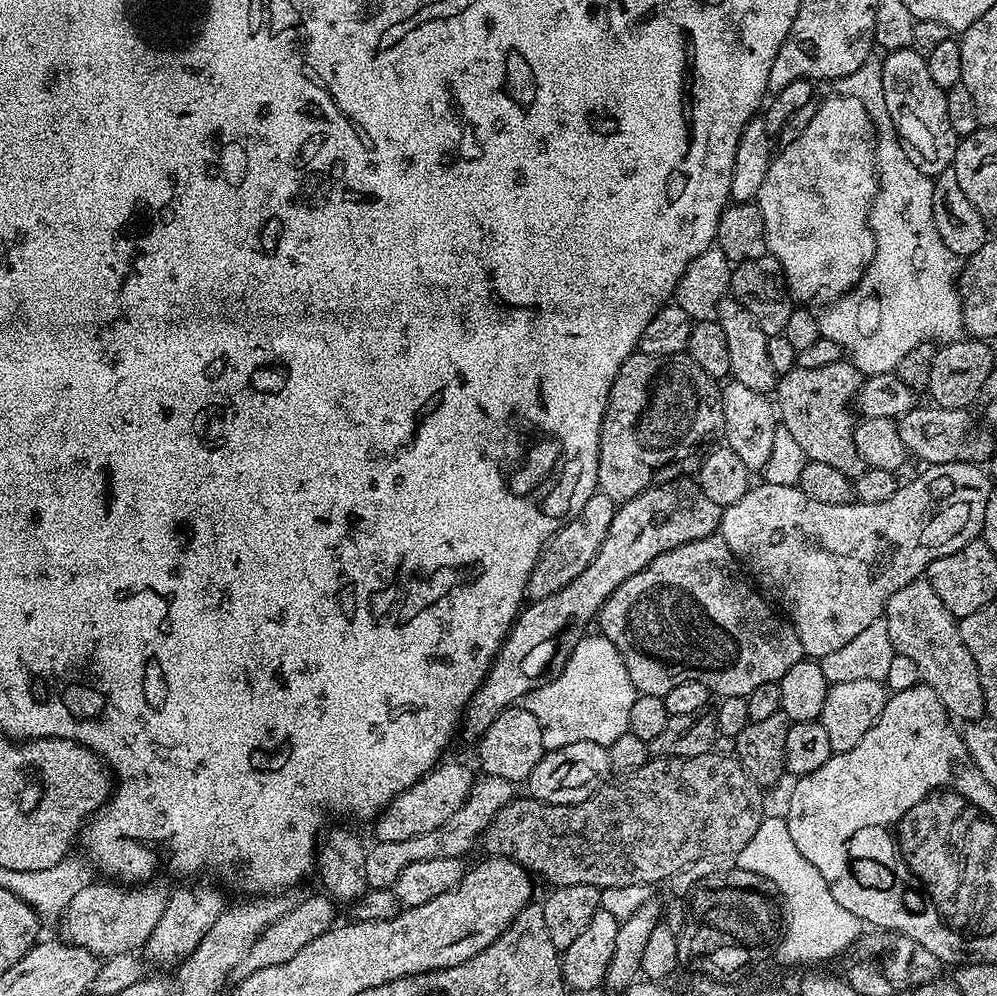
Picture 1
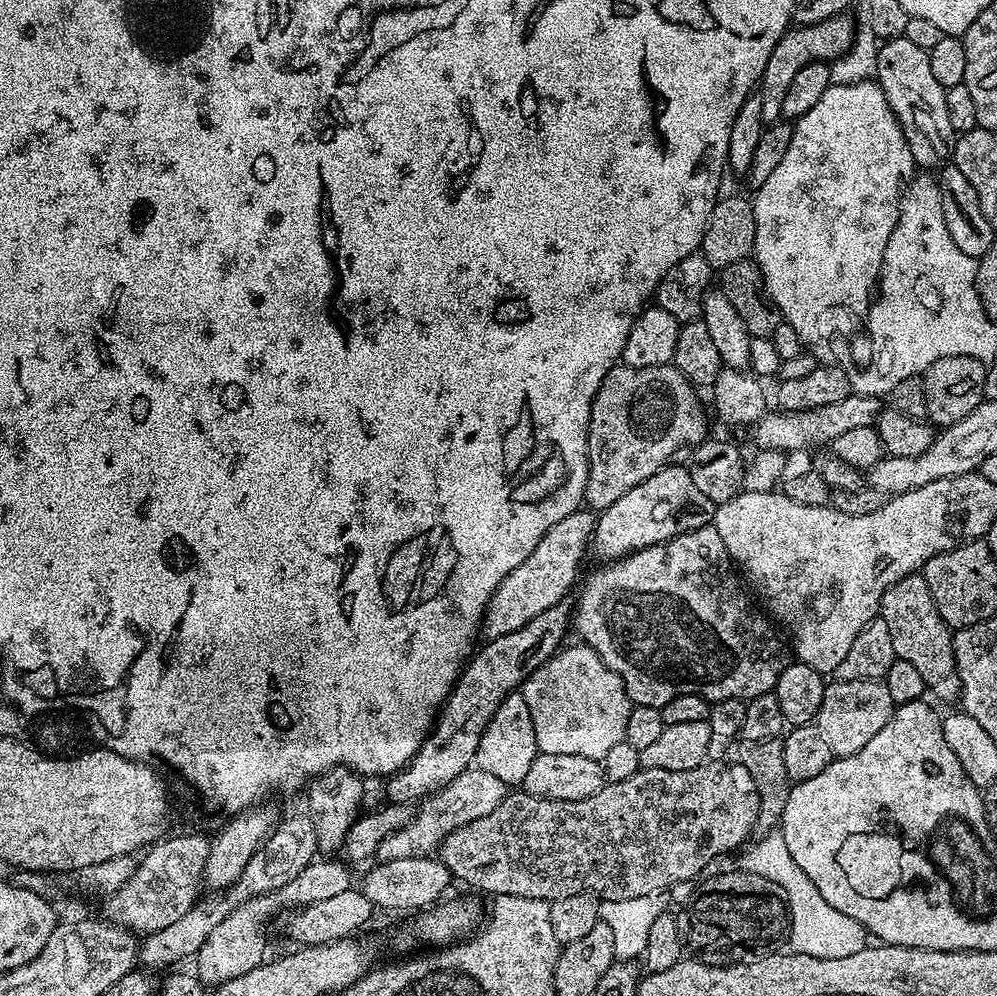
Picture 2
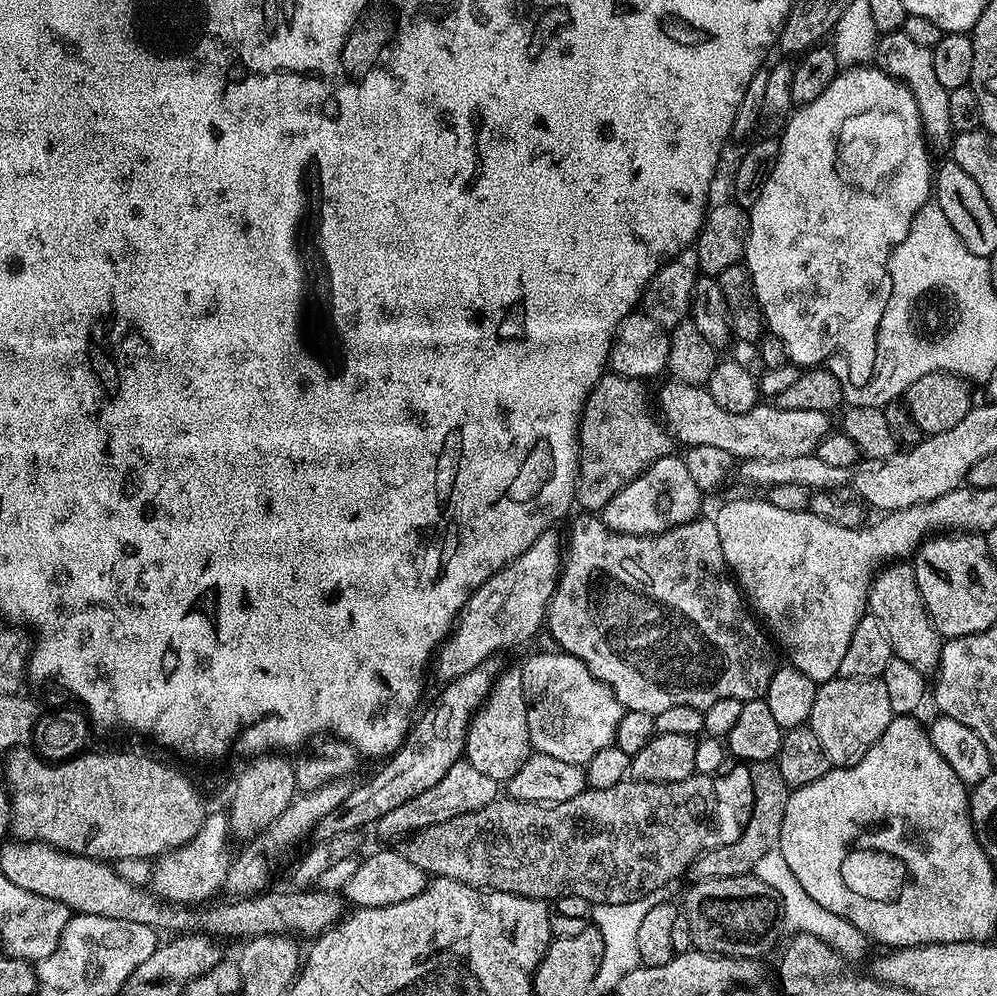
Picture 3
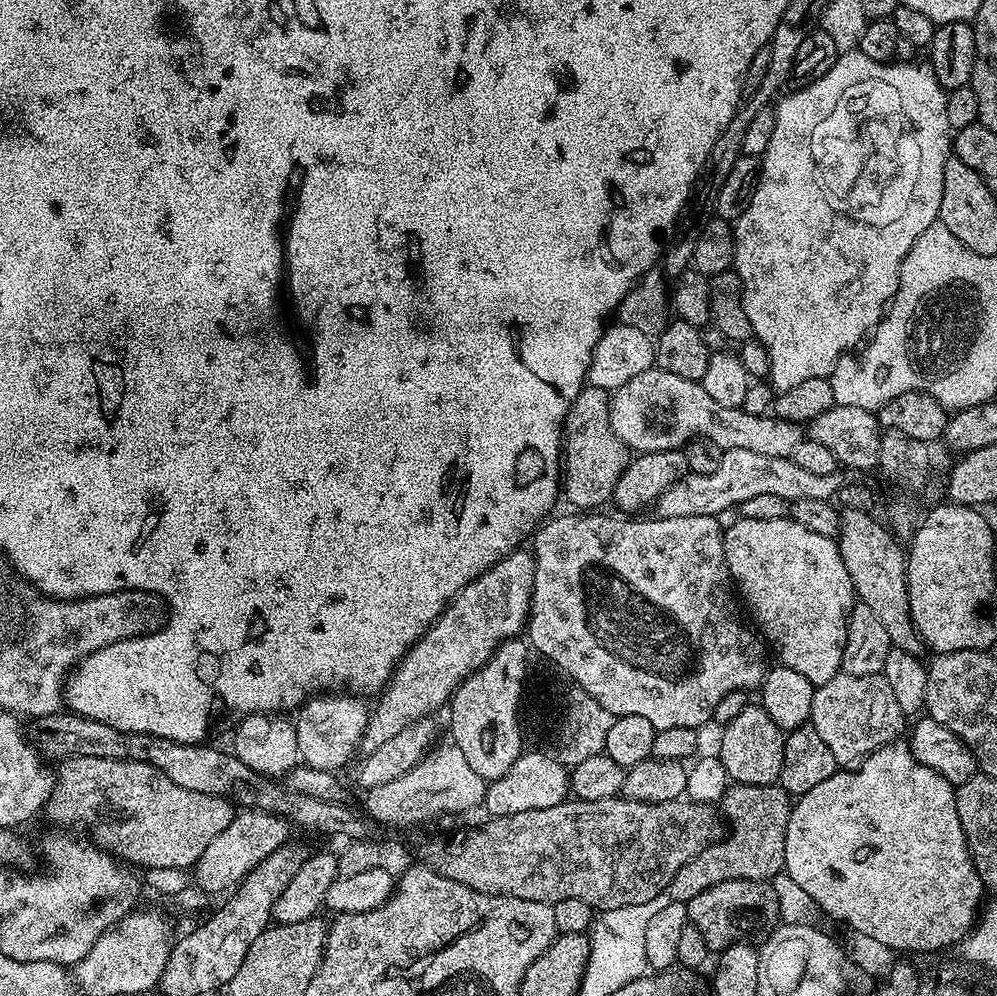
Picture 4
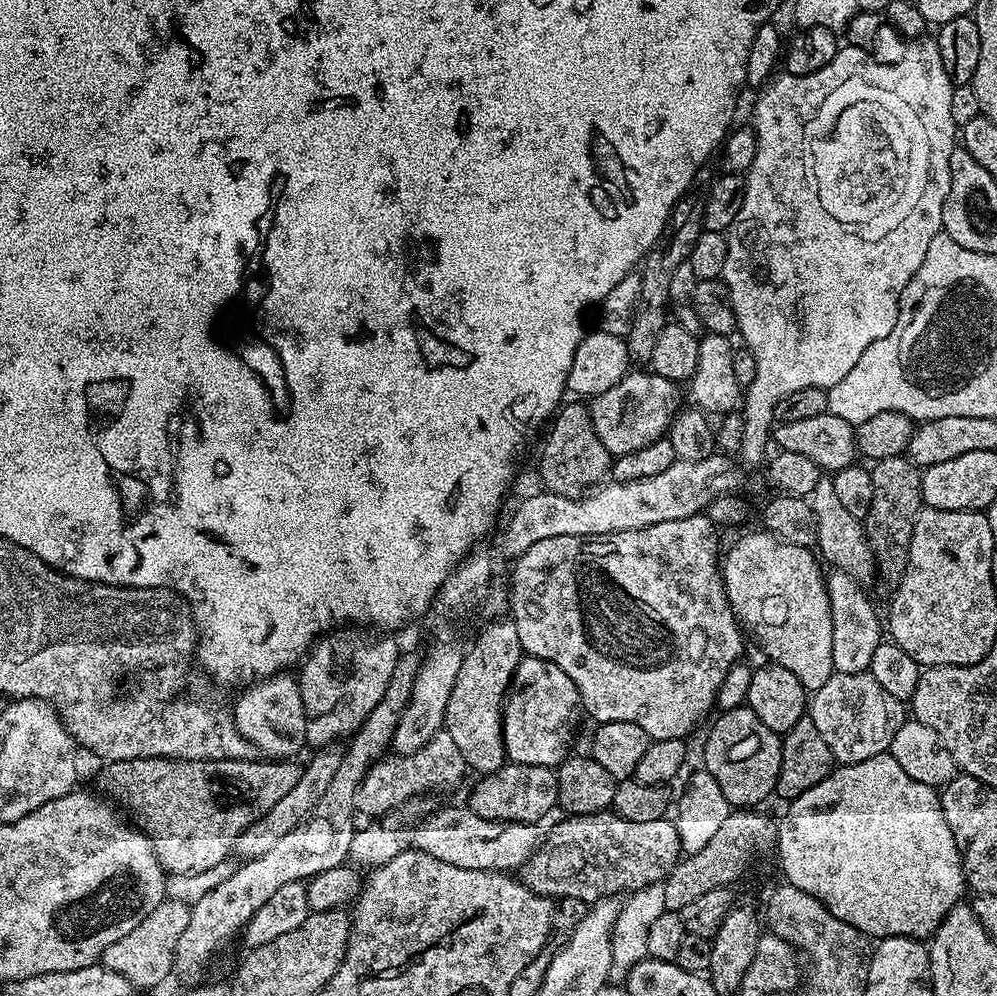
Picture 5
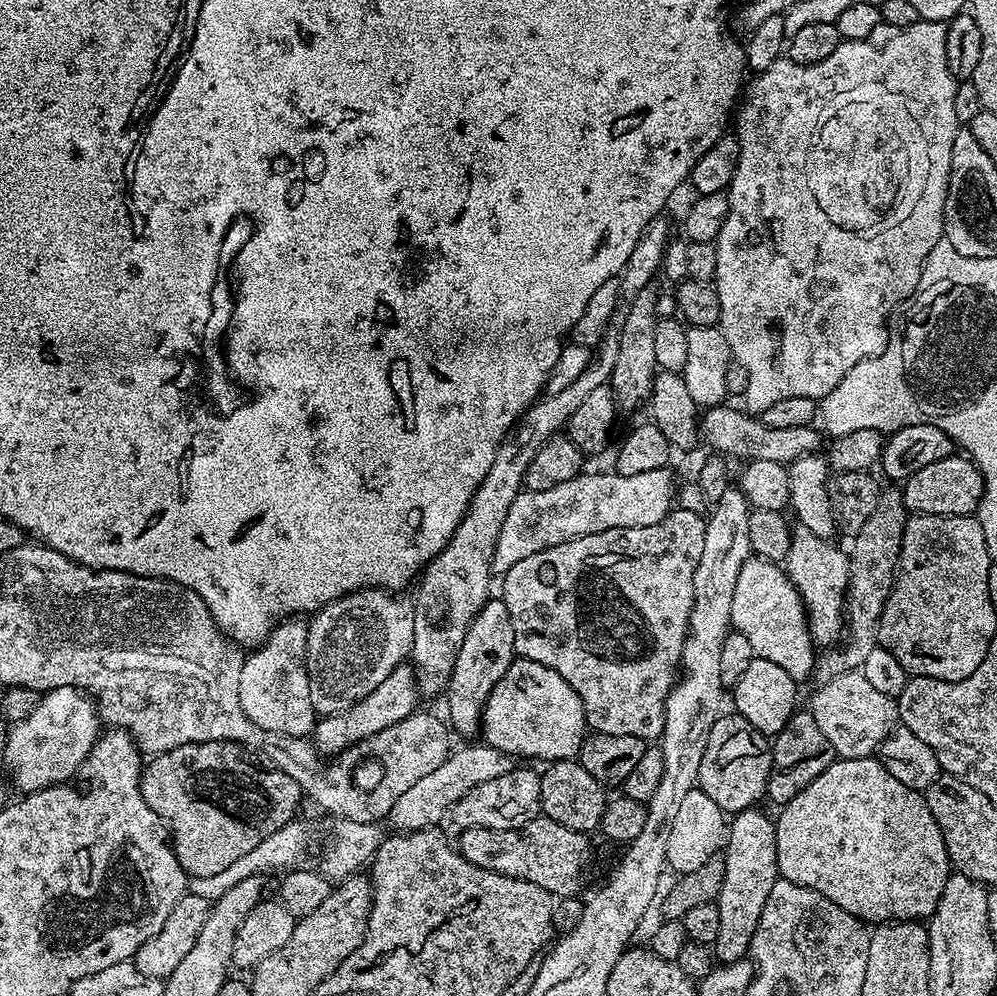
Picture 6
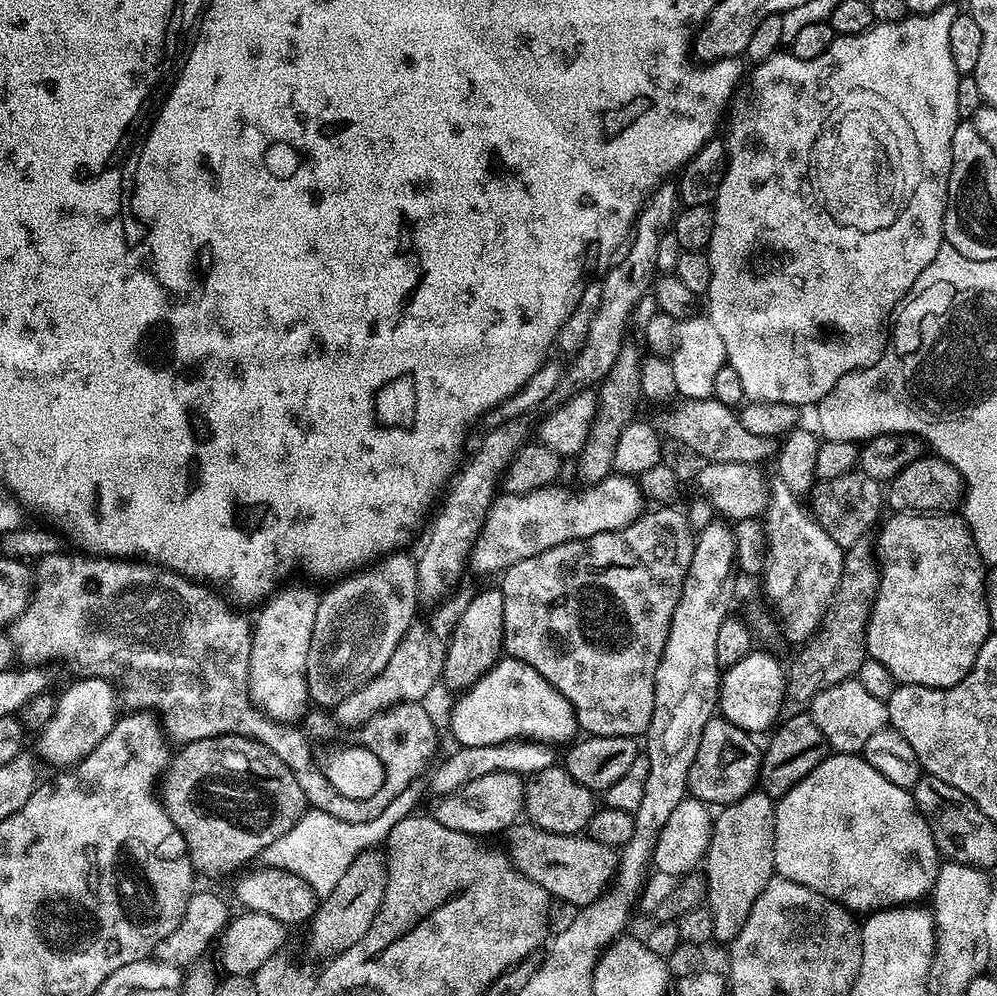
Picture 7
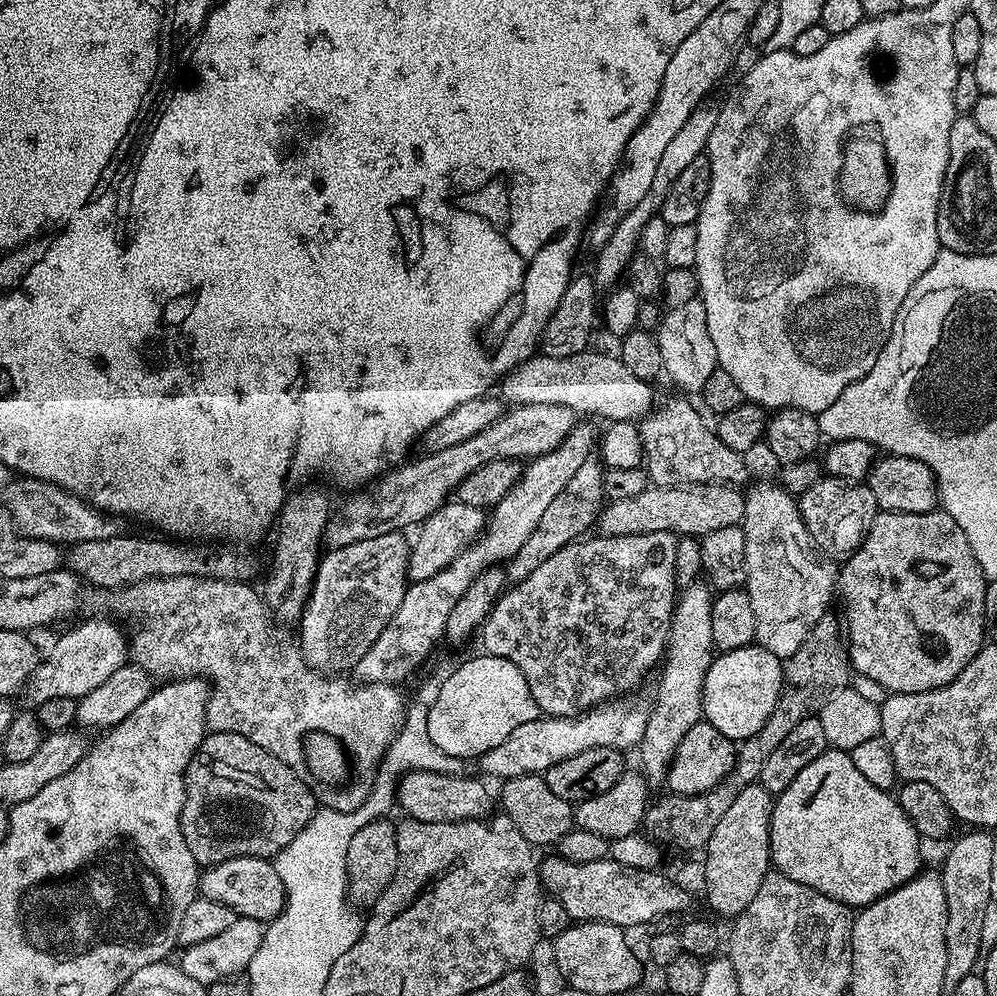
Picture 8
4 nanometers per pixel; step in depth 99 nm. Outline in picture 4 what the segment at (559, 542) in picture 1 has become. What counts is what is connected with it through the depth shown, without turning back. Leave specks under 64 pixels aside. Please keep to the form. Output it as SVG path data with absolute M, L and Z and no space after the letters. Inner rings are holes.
M517 550L509 556L502 557L488 572L483 572L476 580L471 580L459 594L449 602L447 608L441 612L436 623L429 627L428 631L416 641L413 648L408 651L392 671L388 683L379 693L376 708L371 709L368 717L368 725L364 731L364 737L360 743L359 751L367 754L382 748L394 734L406 730L414 722L422 718L436 714L440 707L447 705L456 693L456 688L470 674L491 658L492 653L503 640L511 640L519 637L525 631L528 622L528 611L532 605L532 583L534 582L534 570L536 561L528 550Z

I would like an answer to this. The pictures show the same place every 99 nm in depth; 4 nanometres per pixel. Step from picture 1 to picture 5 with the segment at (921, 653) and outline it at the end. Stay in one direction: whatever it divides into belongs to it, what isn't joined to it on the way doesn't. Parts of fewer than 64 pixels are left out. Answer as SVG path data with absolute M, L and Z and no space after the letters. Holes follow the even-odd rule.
M821 475L812 491L810 503L816 523L816 548L819 555L825 561L828 559L833 569L850 574L855 580L859 580L861 585L868 586L872 576L874 580L877 575L876 559L868 545L861 517L849 514L844 509L838 493L834 490L834 479L831 475Z

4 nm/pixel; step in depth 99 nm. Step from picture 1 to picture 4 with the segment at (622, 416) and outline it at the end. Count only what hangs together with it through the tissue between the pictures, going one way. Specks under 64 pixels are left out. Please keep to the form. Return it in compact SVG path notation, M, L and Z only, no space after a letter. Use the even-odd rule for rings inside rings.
M585 386L574 398L564 419L562 437L562 496L576 510L596 510L599 504L613 499L612 491L630 459L630 450L617 440L610 426L608 402L610 396L603 388Z

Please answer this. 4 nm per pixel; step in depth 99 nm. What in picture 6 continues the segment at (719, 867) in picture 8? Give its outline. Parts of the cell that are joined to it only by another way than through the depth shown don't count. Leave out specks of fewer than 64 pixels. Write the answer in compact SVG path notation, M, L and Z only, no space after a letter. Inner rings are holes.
M751 807L746 809L744 812L739 812L731 817L730 823L726 828L726 843L722 848L722 859L725 866L725 878L722 882L721 892L717 895L714 901L716 909L718 910L718 938L714 945L714 956L720 964L732 964L735 960L748 956L748 947L750 942L754 938L754 930L758 930L758 918L762 918L762 906L766 906L766 898L770 894L770 890L774 886L774 882L778 879L778 873L776 870L776 822L775 819L770 815L767 816L764 812L759 812L759 807Z

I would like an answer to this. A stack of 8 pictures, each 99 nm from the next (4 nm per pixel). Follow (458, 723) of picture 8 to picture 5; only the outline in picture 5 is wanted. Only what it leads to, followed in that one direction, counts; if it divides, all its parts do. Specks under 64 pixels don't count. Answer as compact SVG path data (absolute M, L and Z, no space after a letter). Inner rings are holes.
M525 655L518 662L508 695L504 697L505 757L514 764L555 769L570 755L568 747L579 716L582 716L582 705L574 682L554 662Z

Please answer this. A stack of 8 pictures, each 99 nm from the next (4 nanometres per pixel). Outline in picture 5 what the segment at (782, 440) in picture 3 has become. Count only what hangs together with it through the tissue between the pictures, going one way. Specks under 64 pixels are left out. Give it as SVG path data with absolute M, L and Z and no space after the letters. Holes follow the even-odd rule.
M632 370L617 384L610 386L610 390L595 396L590 404L594 434L612 457L642 450L642 446L650 446L650 442L665 439L668 427L682 408L680 392L676 388L679 387L673 381L651 370Z

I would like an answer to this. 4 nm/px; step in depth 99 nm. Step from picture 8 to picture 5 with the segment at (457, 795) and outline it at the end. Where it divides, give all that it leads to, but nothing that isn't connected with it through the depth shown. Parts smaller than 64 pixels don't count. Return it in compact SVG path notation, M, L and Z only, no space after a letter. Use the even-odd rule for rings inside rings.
M505 763L497 772L479 777L472 788L466 804L474 814L487 820L508 820L512 824L540 822L551 808L557 807L558 782L553 769L546 766L526 766L525 764Z

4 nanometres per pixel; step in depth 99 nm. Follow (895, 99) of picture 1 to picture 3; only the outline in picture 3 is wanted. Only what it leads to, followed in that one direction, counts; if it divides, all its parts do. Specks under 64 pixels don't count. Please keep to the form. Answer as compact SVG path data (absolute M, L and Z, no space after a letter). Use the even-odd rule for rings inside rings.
M903 30L885 32L876 41L875 67L881 68L887 76L893 76L907 84L916 100L920 111L920 120L924 123L924 132L930 141L931 147L947 149L954 139L954 133L950 126L950 98L948 89L938 82L934 71L934 58L932 49L926 46L918 46L918 42L906 38Z

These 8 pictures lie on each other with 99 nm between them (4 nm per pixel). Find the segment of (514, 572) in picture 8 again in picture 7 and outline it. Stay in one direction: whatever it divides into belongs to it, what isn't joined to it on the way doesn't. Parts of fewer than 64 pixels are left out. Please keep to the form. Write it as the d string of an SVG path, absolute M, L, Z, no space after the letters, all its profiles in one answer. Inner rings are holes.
M625 343L618 354L618 362L610 366L610 374L598 388L598 403L596 413L590 422L590 434L586 434L586 442L582 450L575 457L576 476L581 480L581 485L591 486L601 484L608 476L613 475L614 450L618 450L618 438L622 438L622 430L632 423L636 413L636 402L641 401L640 395L640 361L642 352L632 345Z

